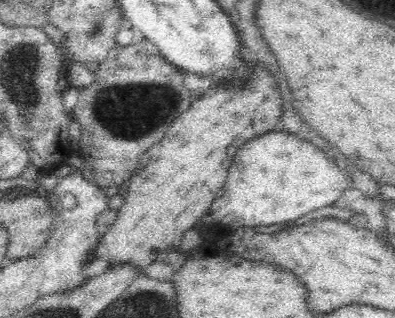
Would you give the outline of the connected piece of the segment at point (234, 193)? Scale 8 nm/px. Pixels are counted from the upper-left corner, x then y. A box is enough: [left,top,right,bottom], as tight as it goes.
[207,132,348,227]

